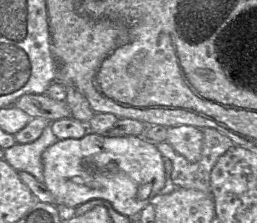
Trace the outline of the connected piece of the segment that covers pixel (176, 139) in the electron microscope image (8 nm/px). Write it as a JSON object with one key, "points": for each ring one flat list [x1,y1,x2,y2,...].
{"points":[[190,125,167,128,166,142,189,162,197,162,200,159,202,152,202,130]]}

